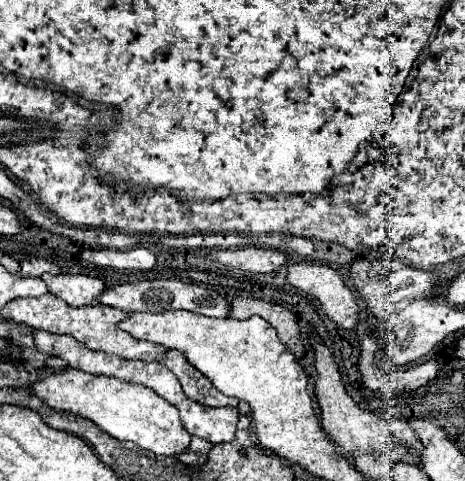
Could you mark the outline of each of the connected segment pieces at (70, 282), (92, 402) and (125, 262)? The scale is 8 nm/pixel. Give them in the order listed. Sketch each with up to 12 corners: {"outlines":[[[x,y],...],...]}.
{"outlines":[[[44,274],[48,292],[86,306],[104,290],[100,278]],[[44,370],[28,390],[162,456],[188,450],[178,410],[142,384]],[[146,248],[84,249],[79,257],[116,270],[150,270]]]}

